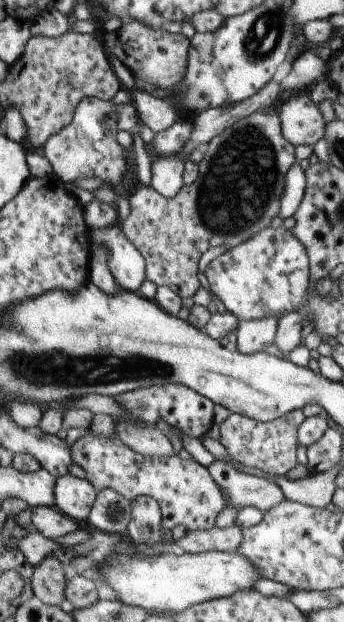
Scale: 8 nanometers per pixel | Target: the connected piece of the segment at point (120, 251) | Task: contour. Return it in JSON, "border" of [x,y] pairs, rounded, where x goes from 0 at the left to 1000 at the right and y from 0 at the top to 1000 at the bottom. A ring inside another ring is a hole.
{"border":[[[346,357],[317,365],[270,368],[256,375],[256,386],[276,394],[311,397],[317,404],[311,429],[343,463],[398,473],[404,460],[422,449],[419,416],[387,397],[387,391],[375,391],[375,384],[352,375]]]}

